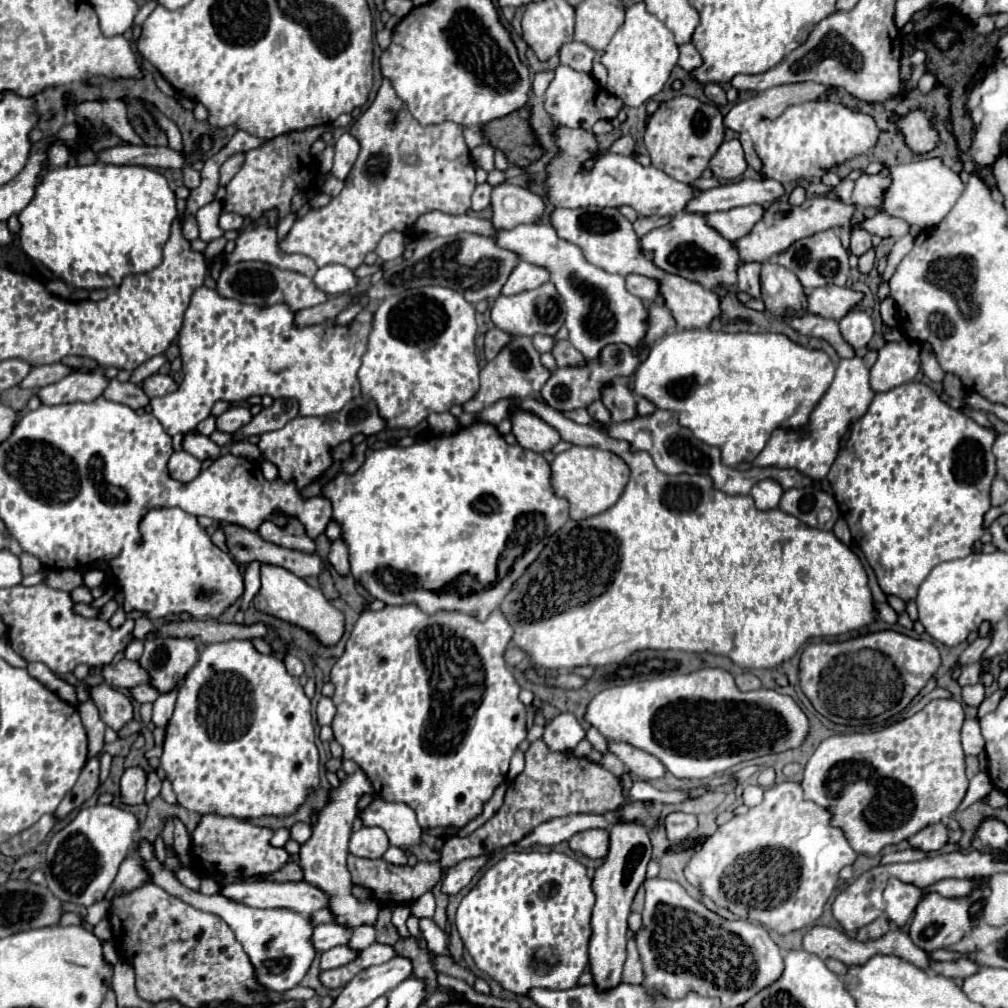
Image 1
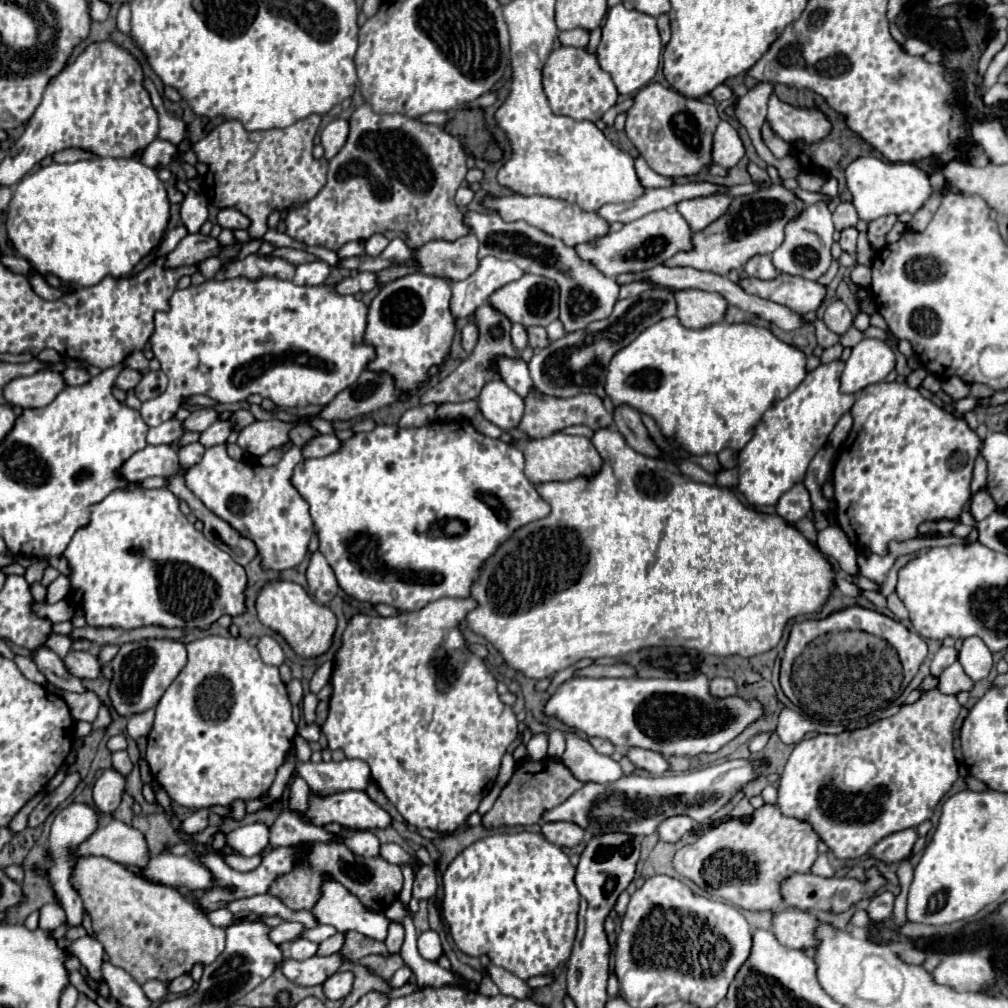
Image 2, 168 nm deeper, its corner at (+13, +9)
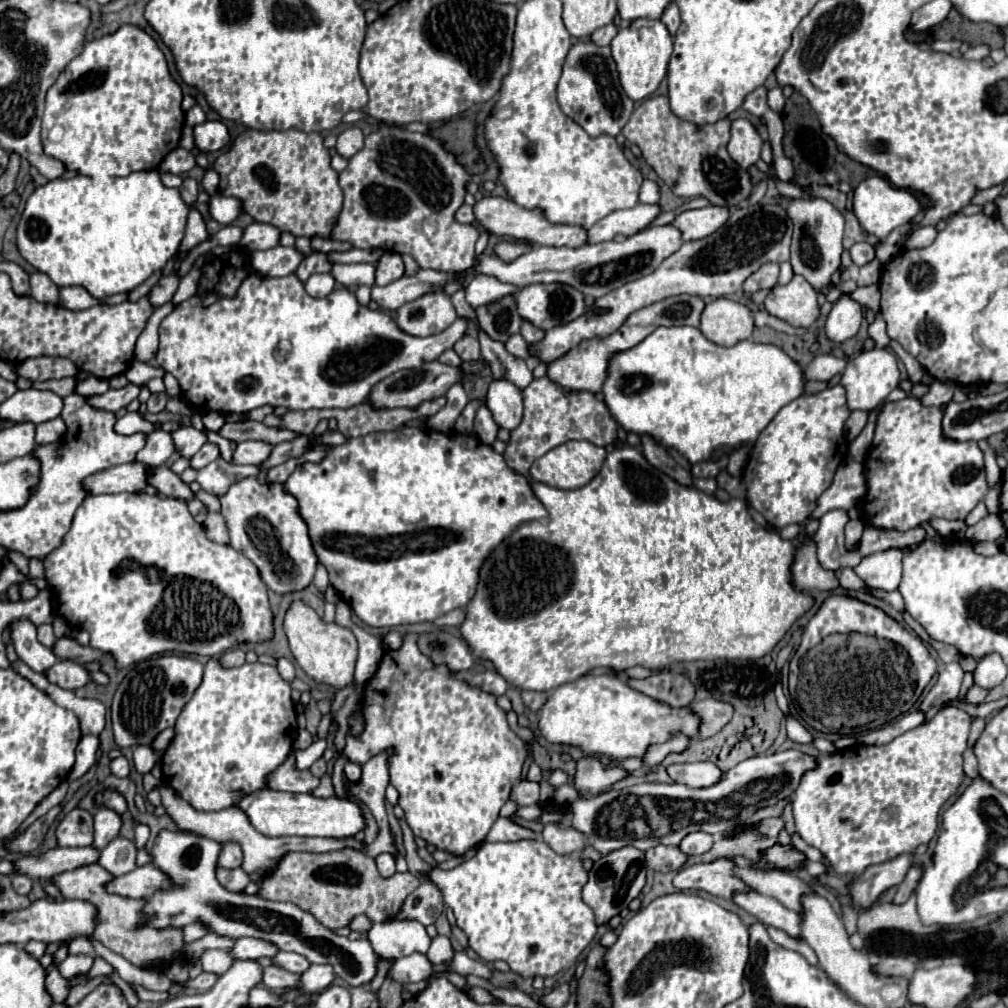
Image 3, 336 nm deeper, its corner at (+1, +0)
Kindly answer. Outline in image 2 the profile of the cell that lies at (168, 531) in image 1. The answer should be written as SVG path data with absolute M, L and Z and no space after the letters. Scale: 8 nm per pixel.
M116 488L102 502L90 506L90 522L78 528L64 550L70 566L70 598L84 608L88 626L94 628L200 628L208 630L220 616L240 616L246 612L248 578L234 558L216 548L198 532L178 508L178 498L168 488Z

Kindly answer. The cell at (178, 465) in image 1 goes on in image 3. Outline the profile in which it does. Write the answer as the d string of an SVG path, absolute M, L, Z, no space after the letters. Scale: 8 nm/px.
M132 461L132 463L124 463L124 465L116 465L110 467L106 471L94 473L92 477L88 477L84 481L84 487L92 493L92 495L100 495L100 493L136 493L136 491L144 491L148 495L154 493L152 485L148 485L148 465L140 463L140 461Z

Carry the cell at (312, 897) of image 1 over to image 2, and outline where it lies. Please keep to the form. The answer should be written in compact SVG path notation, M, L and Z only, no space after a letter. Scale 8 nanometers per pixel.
M158 854L150 856L146 866L140 868L140 876L152 884L172 886L172 888L202 888L208 890L212 884L212 872L196 864L188 856Z

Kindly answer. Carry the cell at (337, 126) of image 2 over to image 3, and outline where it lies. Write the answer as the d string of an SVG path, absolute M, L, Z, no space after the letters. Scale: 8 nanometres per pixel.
M348 127L338 135L338 143L336 143L336 151L344 157L350 159L354 153L358 153L364 145L364 135L358 127Z

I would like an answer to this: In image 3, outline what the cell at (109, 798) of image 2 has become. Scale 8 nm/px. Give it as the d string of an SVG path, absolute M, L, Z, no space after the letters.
M100 807L94 815L94 847L104 849L112 839L118 837L122 827L122 817L108 807Z

